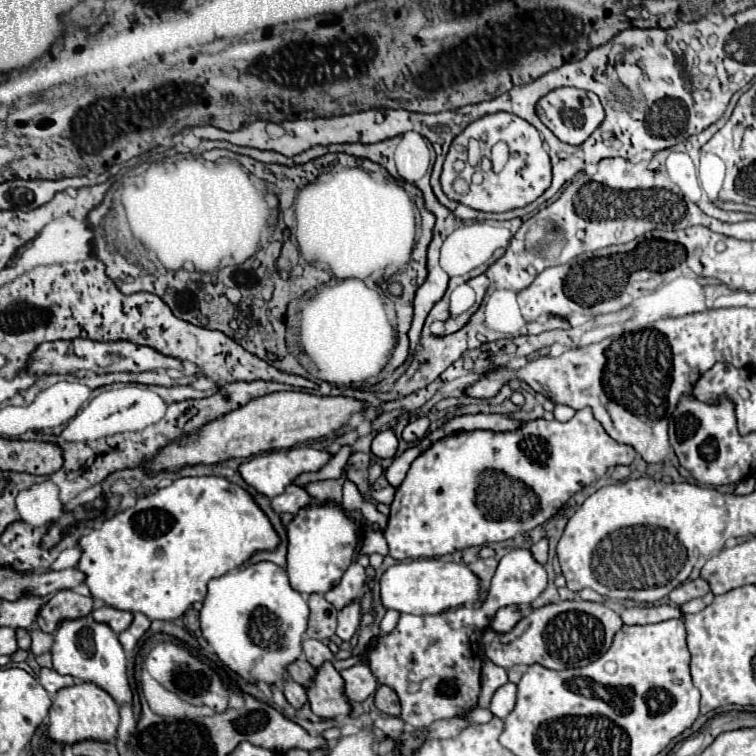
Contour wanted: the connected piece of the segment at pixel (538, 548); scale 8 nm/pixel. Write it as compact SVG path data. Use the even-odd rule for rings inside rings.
M542 539L542 541L534 543L534 545L530 547L530 553L532 553L532 557L534 557L540 565L544 565L546 559L548 559L548 541Z

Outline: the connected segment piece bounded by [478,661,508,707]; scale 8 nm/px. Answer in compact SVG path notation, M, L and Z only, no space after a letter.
M484 661L484 665L482 665L482 691L480 691L478 705L480 705L480 707L488 707L488 705L490 705L490 697L492 697L494 691L496 691L498 687L502 687L504 683L508 683L506 669L494 665L492 661Z

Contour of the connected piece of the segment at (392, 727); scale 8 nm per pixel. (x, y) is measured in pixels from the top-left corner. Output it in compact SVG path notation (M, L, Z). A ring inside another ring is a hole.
M382 715L374 719L374 729L380 729L388 739L398 739L404 733L404 721L400 717Z

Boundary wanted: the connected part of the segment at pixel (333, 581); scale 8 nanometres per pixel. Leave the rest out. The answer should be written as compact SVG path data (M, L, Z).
M312 503L302 507L294 519L286 525L288 553L286 571L290 585L300 593L326 593L342 579L342 573L354 559L356 545L360 541L360 525L348 517L340 503Z

